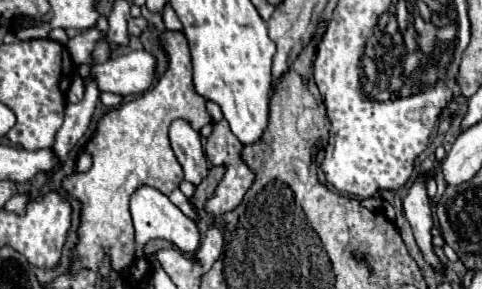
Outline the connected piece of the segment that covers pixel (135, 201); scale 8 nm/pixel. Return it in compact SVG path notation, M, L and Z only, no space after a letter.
M142 186L132 194L130 200L130 212L132 212L132 220L134 220L134 230L136 230L136 256L142 254L142 246L148 240L154 238L162 238L172 242L176 248L180 248L182 252L194 254L200 246L200 234L198 234L198 226L186 218L170 200L168 196L164 196L162 192L158 192L156 188L148 188Z

